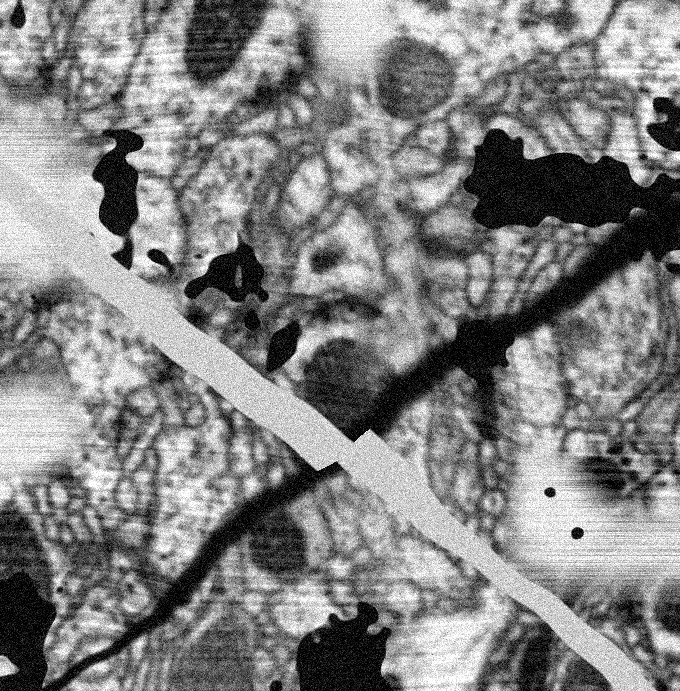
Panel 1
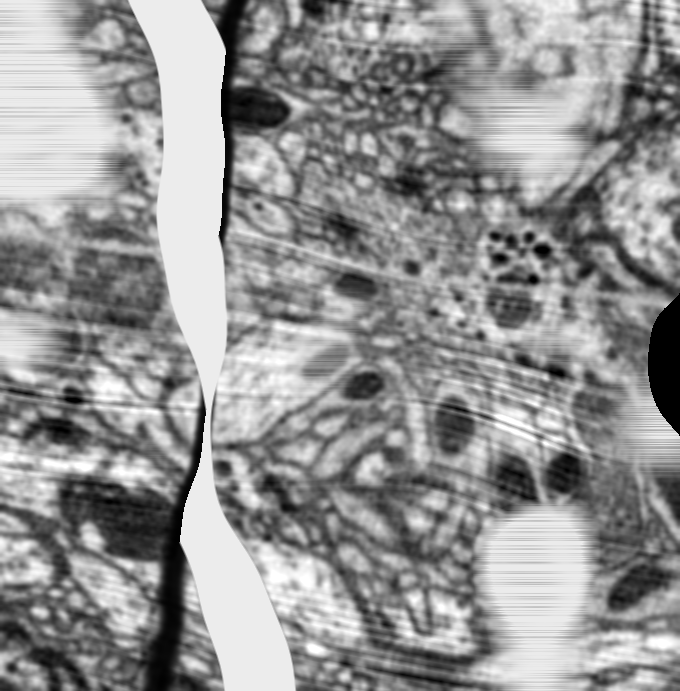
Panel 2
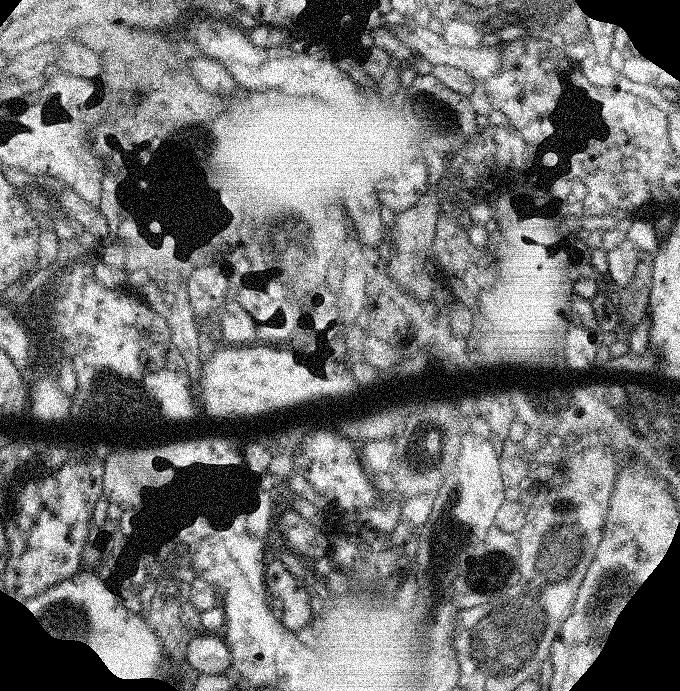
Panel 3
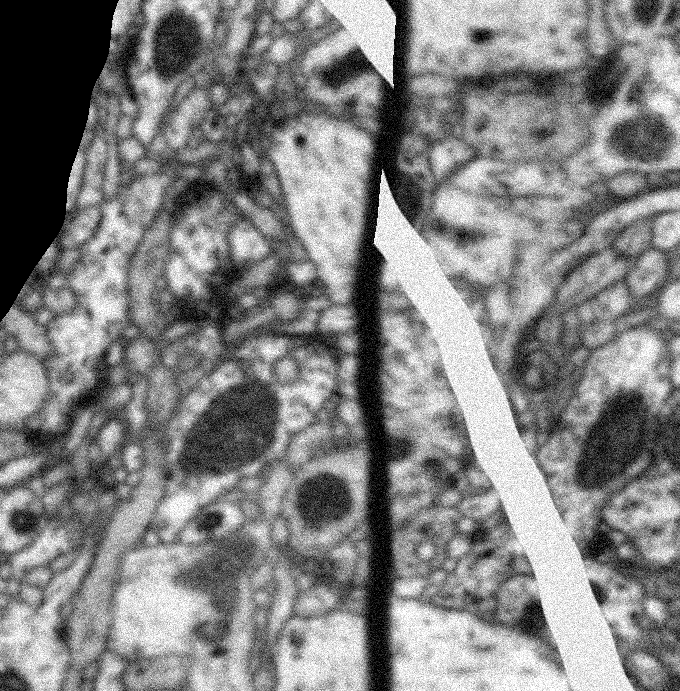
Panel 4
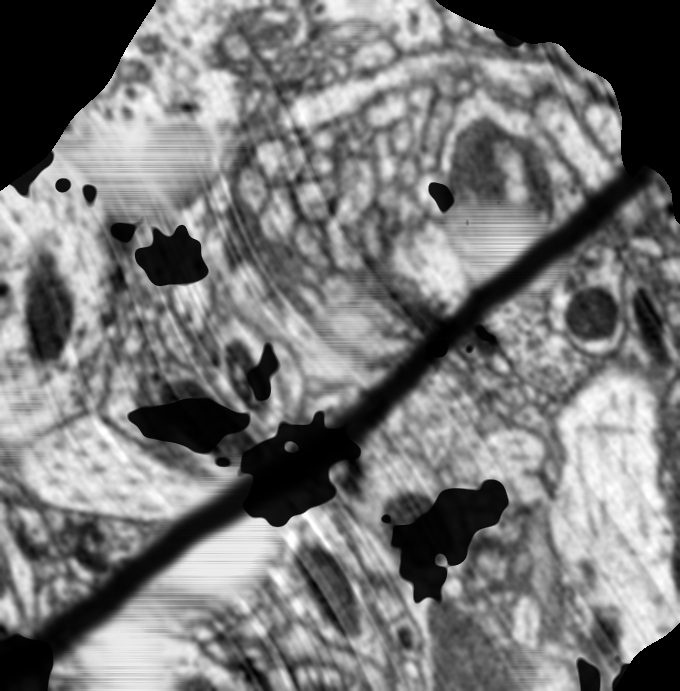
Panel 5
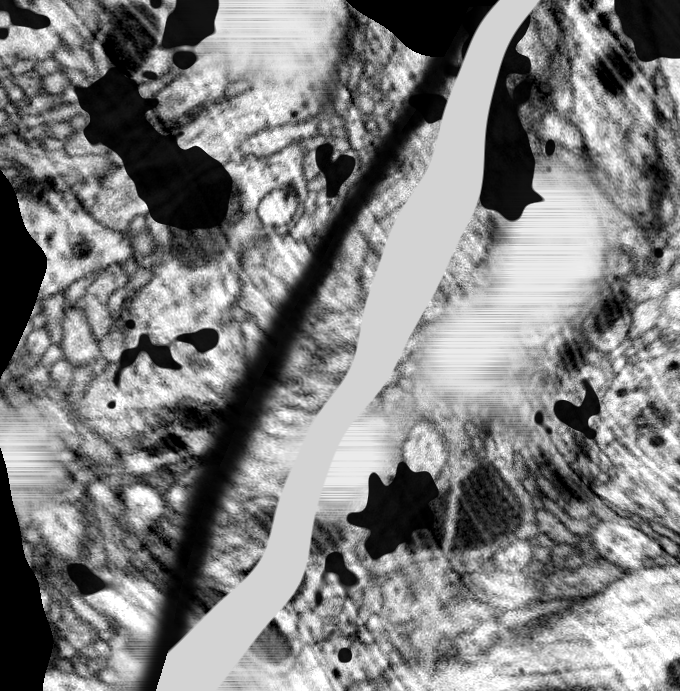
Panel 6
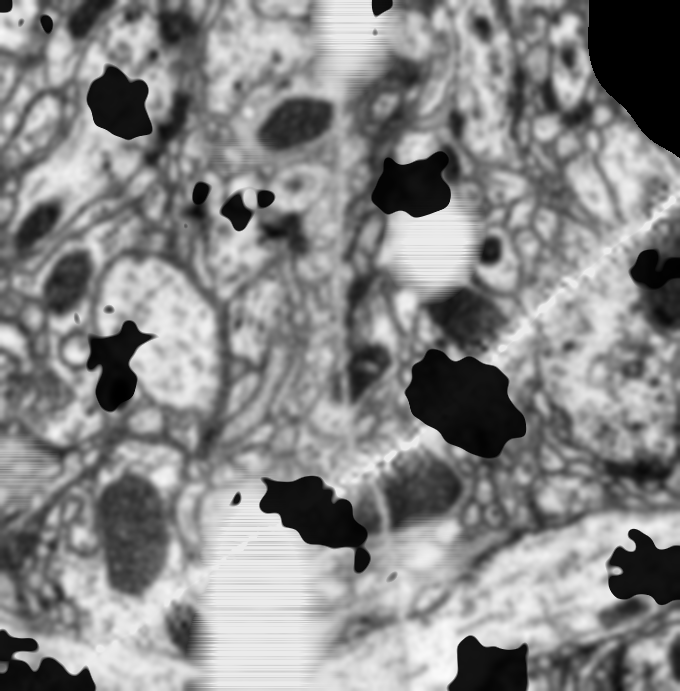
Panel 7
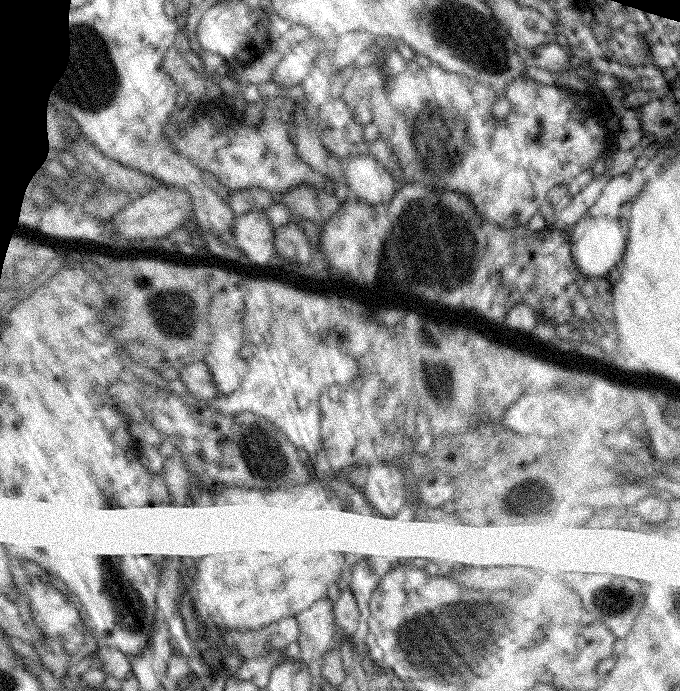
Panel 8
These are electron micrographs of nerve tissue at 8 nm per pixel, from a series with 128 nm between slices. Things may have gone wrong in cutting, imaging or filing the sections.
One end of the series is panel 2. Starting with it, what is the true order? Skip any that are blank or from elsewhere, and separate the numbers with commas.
2, 3, 6, 7, 8, 4, 5, 1

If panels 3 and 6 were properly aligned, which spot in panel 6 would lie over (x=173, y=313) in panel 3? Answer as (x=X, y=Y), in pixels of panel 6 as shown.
(x=317, y=200)

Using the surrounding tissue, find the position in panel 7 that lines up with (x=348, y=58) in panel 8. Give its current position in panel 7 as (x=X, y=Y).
(x=592, y=209)

